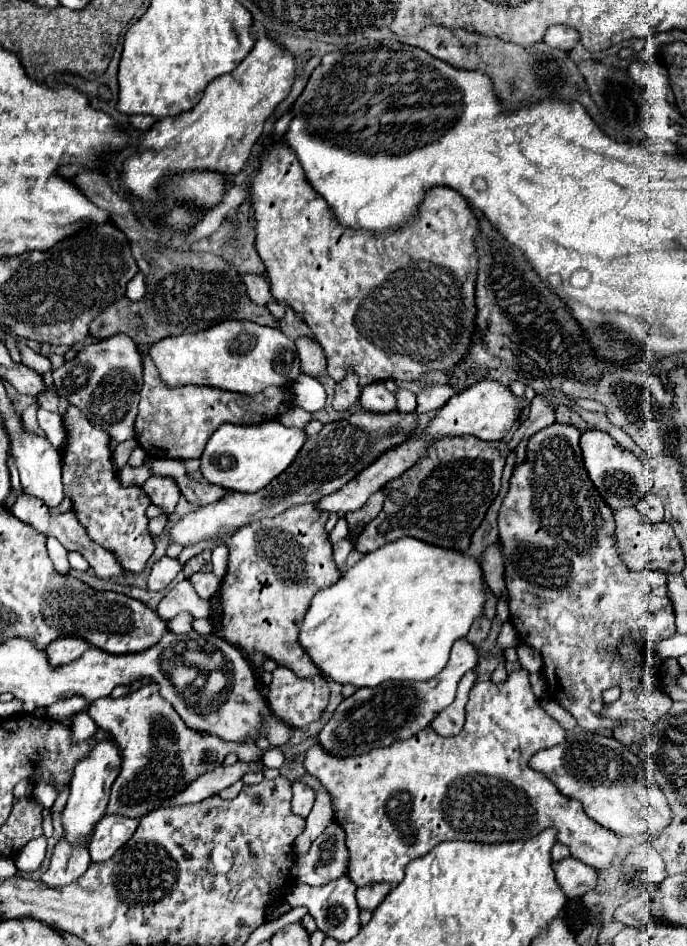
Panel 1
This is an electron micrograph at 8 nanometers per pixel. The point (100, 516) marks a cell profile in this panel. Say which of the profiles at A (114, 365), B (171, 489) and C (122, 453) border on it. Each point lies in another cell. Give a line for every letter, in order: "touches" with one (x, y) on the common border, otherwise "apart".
A: touches (90, 419)
B: touches (146, 495)
C: touches (112, 463)

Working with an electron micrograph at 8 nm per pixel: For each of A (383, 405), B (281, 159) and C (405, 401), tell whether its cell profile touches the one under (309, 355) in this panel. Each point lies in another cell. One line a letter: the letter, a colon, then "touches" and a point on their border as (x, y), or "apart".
A: apart
B: touches (323, 353)
C: apart

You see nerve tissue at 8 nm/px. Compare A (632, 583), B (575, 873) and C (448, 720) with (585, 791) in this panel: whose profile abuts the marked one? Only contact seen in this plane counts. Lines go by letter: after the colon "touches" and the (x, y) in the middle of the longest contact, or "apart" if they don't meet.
A: touches (620, 741)
B: apart
C: apart

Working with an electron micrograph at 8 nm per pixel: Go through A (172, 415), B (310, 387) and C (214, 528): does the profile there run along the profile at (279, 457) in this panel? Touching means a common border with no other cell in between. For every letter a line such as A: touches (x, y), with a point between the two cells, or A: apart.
A: touches (235, 424)
B: apart
C: touches (274, 478)

